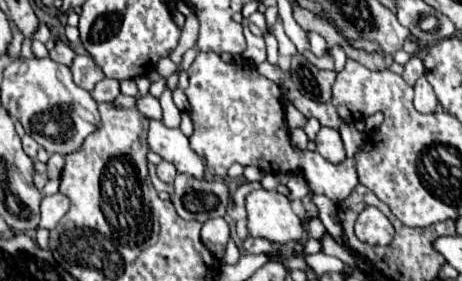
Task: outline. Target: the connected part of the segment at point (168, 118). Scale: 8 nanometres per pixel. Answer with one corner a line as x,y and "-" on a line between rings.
166,88
164,94
160,96
160,104
162,104
162,110
164,110
164,118
162,118
164,124
178,128
178,126
180,126
180,110
176,108
176,104
174,104
168,88

